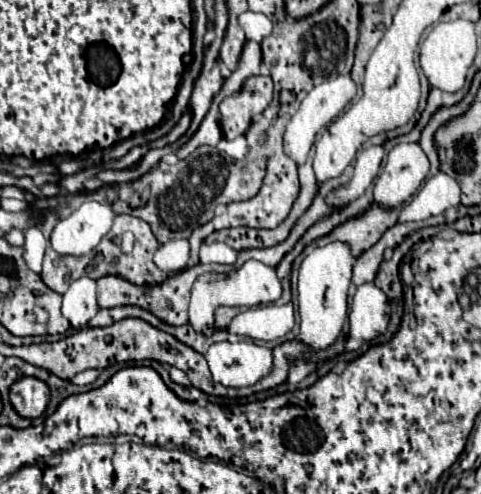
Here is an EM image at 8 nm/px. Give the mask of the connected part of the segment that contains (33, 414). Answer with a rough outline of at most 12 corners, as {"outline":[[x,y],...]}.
{"outline":[[20,378],[10,402],[24,418],[44,414],[50,388],[38,378]]}

